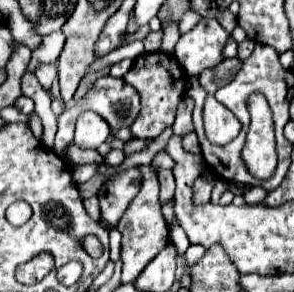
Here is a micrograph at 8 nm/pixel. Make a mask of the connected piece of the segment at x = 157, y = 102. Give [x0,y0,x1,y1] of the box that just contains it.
[123,52,187,140]

